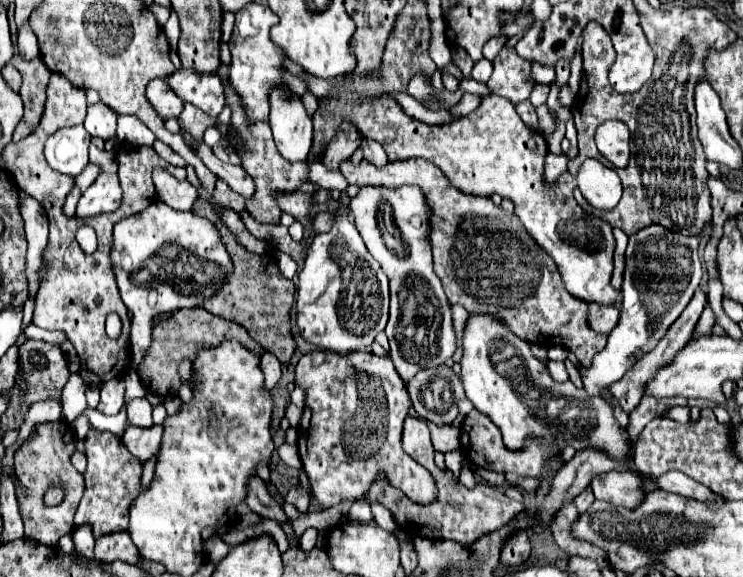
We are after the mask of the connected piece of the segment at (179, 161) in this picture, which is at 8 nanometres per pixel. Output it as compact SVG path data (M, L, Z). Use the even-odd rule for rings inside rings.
M155 141L155 143L153 143L153 147L155 147L155 151L157 151L157 153L167 161L167 163L177 165L177 167L187 167L185 159L183 159L181 155L177 155L171 147L167 147L163 141Z

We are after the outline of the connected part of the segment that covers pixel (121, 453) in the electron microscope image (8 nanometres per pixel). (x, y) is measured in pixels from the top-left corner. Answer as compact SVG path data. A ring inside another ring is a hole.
M89 427L85 435L85 449L89 449L89 463L85 471L85 495L75 513L73 527L89 525L95 539L115 531L125 531L129 505L141 493L143 463L139 463L139 459L131 459L131 453L123 447L119 437L107 431L97 431L93 427Z

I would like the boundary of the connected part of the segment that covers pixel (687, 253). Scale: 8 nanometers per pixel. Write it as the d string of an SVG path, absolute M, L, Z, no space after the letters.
M659 225L645 227L629 237L625 251L627 265L621 319L611 331L607 347L595 355L591 367L581 367L581 377L589 395L597 395L601 387L609 387L619 381L635 365L635 359L651 351L665 335L667 327L671 327L671 323L675 323L675 319L683 313L701 281L701 261L697 253L699 241L699 237L685 237Z

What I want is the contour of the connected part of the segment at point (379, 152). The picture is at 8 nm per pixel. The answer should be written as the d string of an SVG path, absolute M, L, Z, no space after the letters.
M365 139L363 145L364 158L376 167L383 167L388 163L388 157L381 143L375 143L373 139Z

